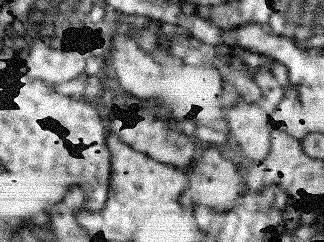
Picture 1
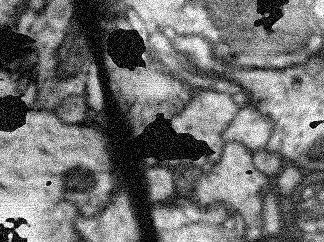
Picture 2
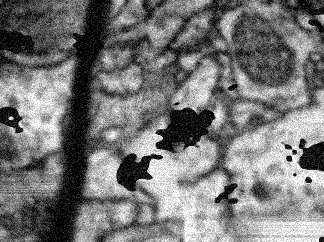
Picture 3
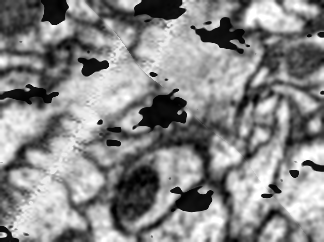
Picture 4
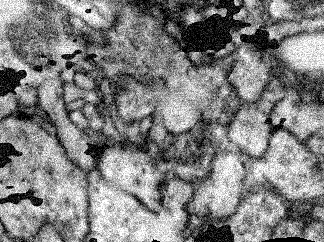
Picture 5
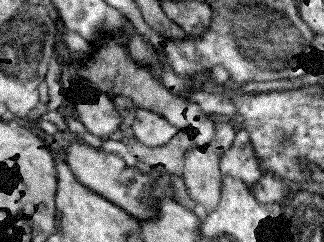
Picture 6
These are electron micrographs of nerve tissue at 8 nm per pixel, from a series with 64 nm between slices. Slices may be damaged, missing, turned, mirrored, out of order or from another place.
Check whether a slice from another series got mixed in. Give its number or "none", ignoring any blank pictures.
none

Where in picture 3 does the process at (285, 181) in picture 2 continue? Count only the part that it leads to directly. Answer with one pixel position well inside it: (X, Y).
(31, 177)

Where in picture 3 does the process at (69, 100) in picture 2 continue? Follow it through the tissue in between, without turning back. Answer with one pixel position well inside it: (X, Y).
(240, 113)

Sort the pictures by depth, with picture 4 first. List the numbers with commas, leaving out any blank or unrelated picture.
4, 5, 6, 1, 3, 2

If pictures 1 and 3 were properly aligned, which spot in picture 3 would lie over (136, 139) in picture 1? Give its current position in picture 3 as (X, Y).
(191, 177)

